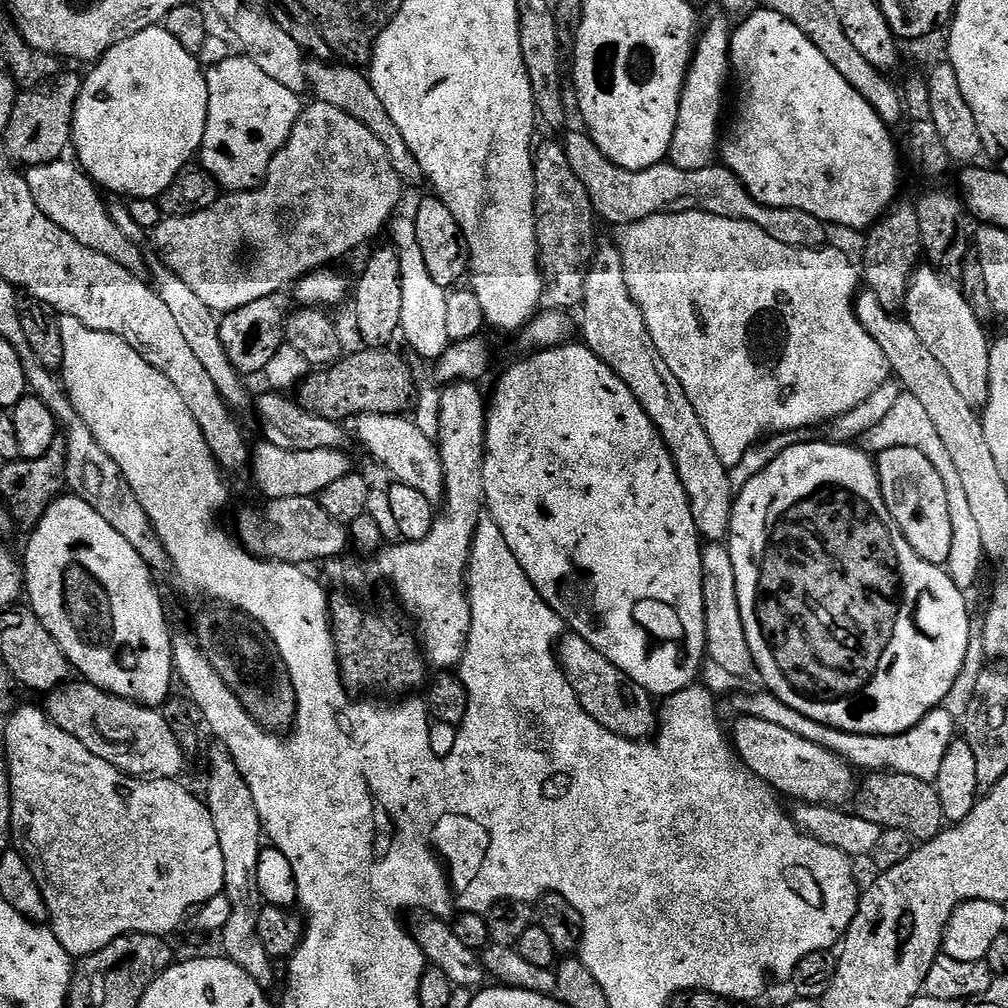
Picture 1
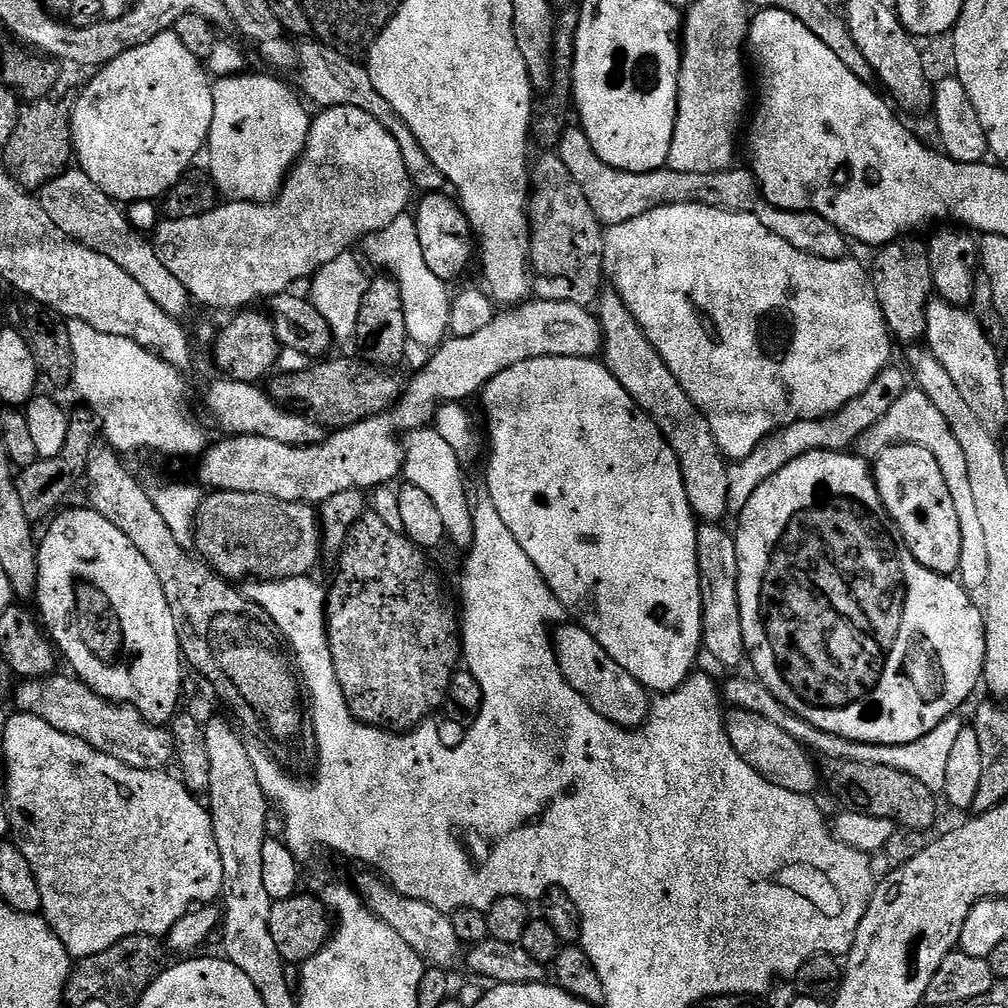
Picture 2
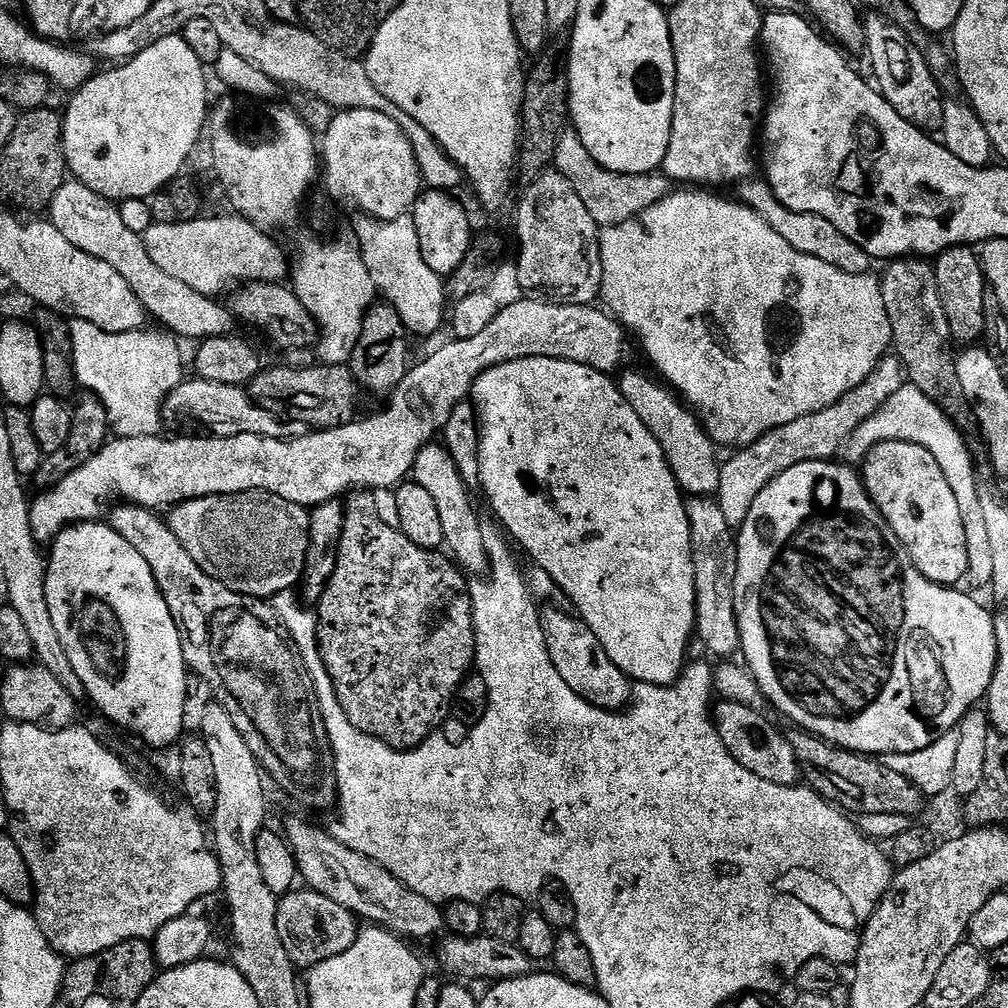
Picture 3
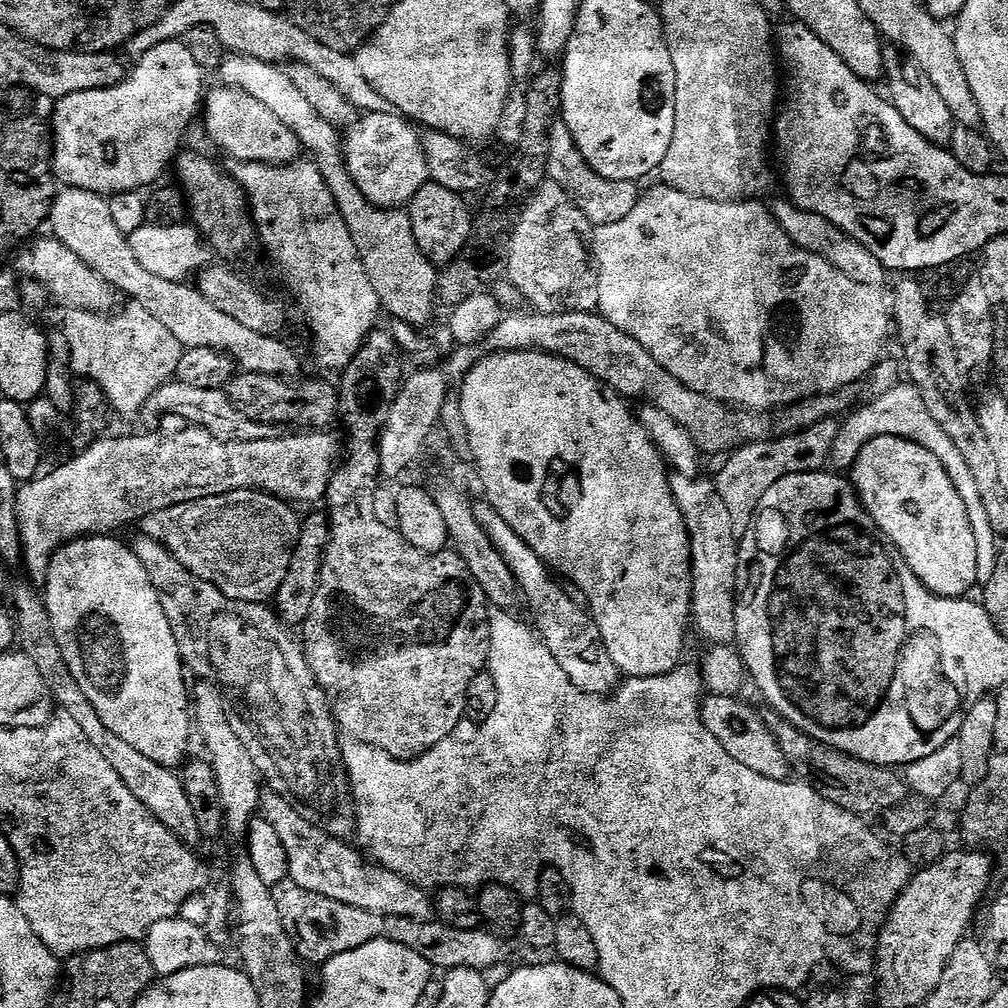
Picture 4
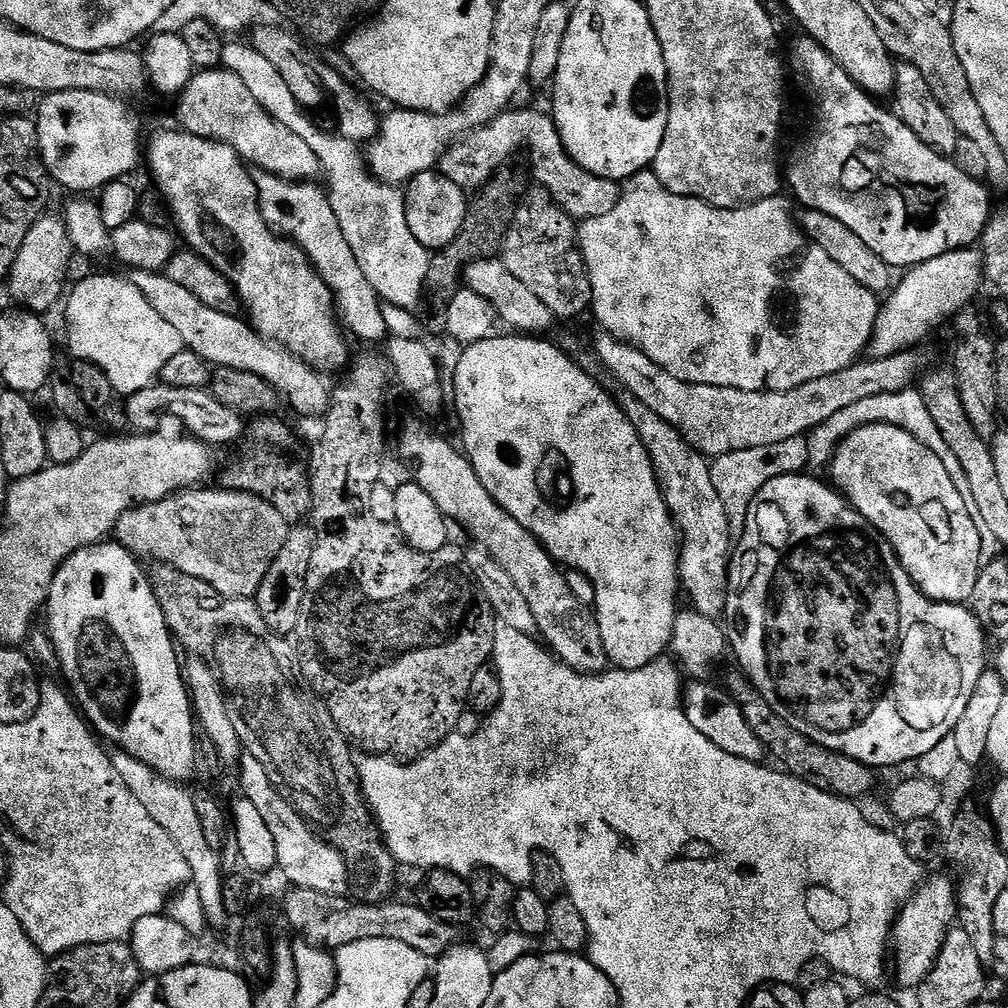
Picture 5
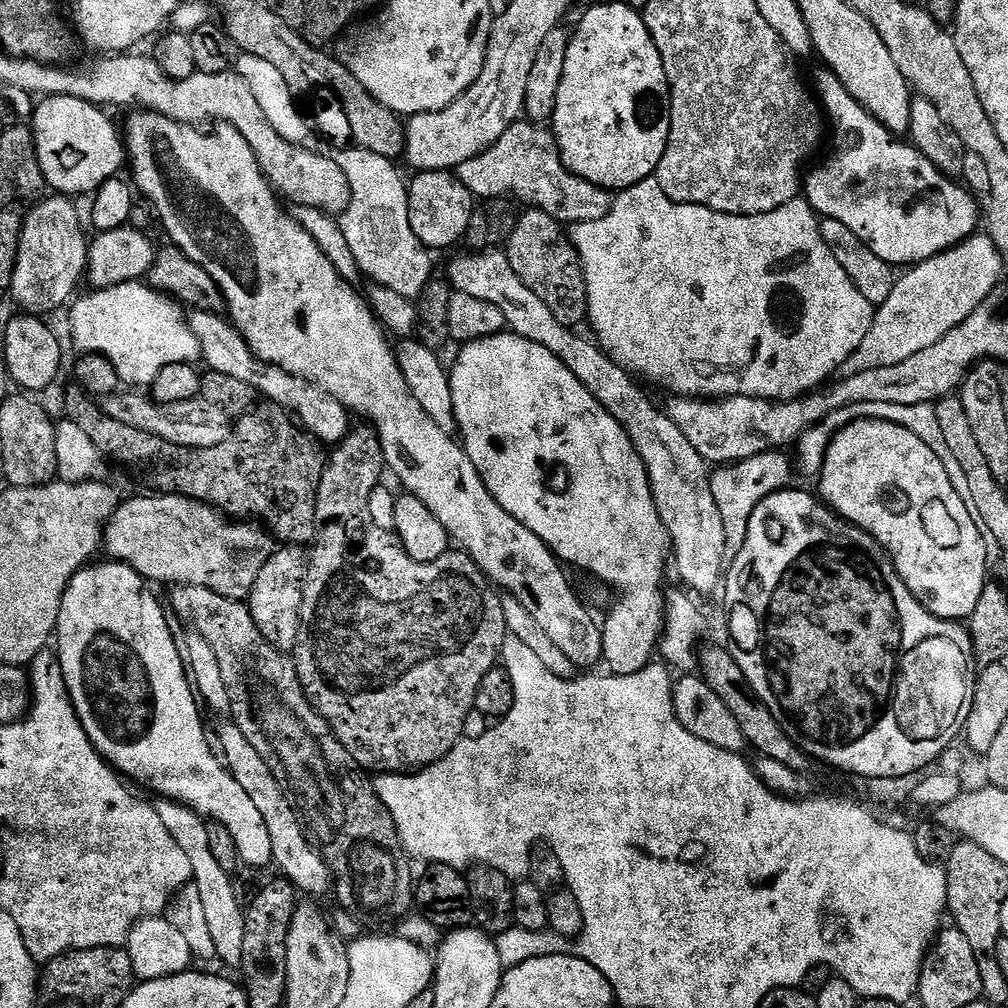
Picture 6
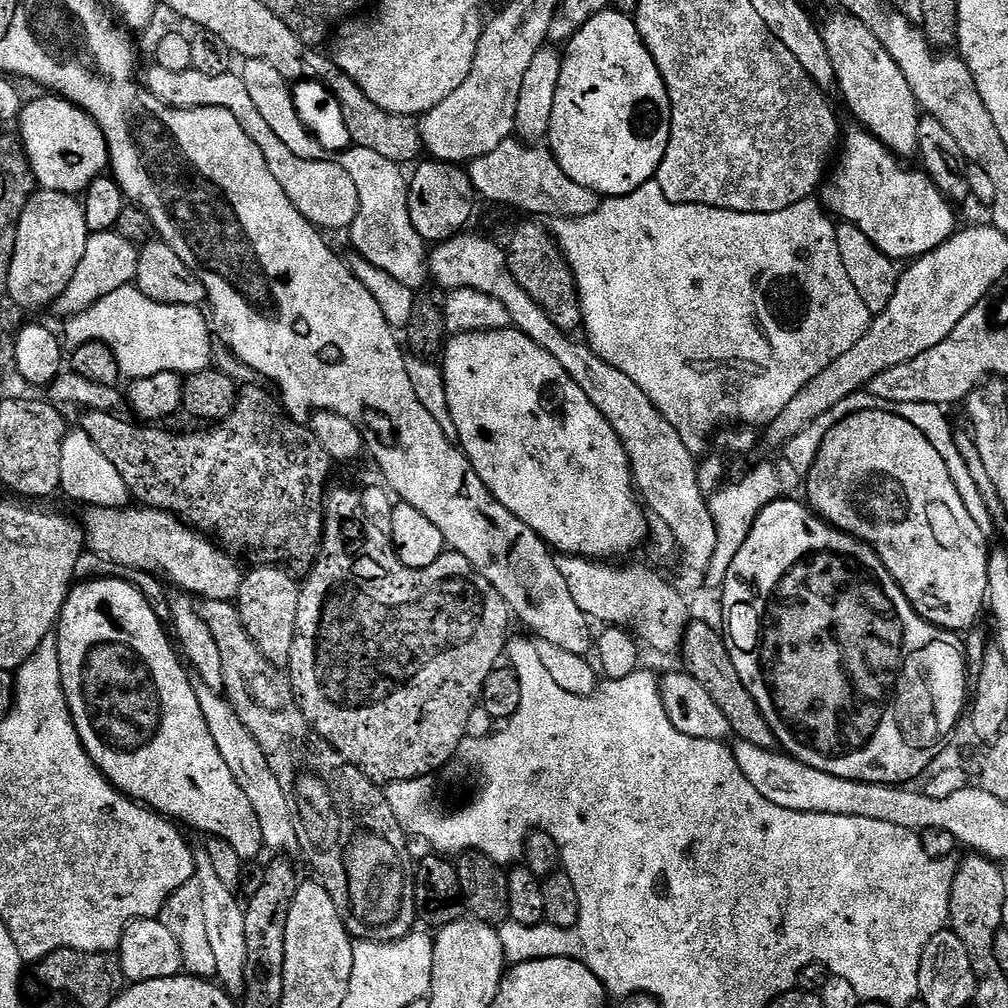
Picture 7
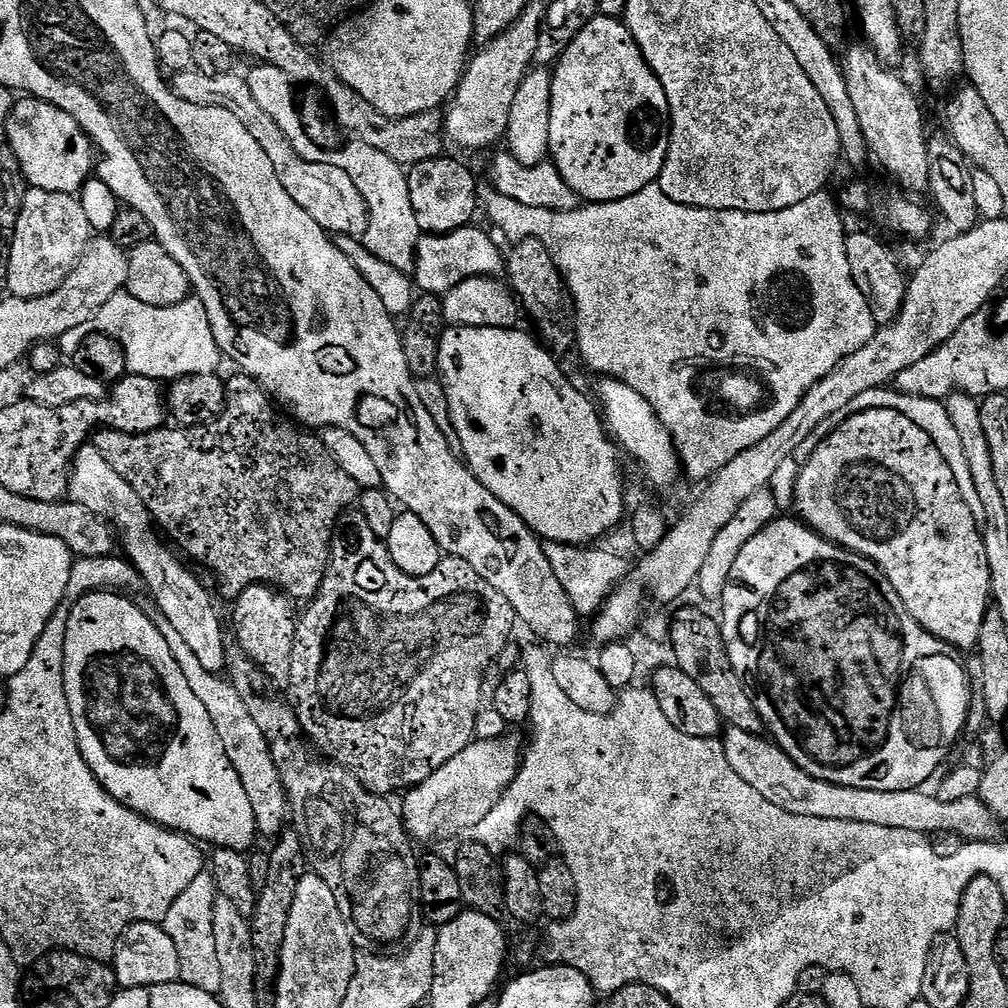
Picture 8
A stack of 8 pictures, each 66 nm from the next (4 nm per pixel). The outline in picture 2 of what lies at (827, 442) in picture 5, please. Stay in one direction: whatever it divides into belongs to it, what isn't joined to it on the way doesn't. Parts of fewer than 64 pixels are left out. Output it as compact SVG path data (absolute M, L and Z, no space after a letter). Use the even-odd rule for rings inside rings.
M909 390L886 410L886 414L876 425L870 426L854 443L855 455L875 458L887 448L896 444L913 444L922 446L934 454L938 466L942 470L942 478L946 478L946 486L950 490L950 498L954 498L954 510L958 510L958 526L962 530L962 558L958 569L958 579L969 593L979 593L986 586L986 574L990 574L988 551L982 525L974 503L974 494L970 490L970 478L966 474L966 458L958 447L950 426L946 426L946 418L938 411L938 406L926 398L919 390Z

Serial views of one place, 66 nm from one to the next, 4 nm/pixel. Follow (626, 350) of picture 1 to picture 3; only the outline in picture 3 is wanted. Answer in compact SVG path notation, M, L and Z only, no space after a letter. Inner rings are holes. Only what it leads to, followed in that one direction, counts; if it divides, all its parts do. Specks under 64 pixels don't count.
M623 372L618 376L620 392L626 402L634 406L638 418L646 422L646 430L650 430L650 434L658 438L658 446L662 446L662 454L666 454L666 462L678 482L680 491L692 498L715 497L719 490L722 464L720 460L716 461L717 445L713 437L709 433L708 437L703 426L696 421L697 413L667 383L661 382L655 375L652 377L644 372Z

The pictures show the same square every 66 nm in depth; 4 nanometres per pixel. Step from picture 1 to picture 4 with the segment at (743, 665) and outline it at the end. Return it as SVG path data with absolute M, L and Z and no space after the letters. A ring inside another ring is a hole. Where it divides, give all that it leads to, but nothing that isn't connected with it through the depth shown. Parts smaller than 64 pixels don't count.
M671 477L672 493L686 522L692 543L692 614L694 628L709 645L731 645L736 639L736 567L738 566L737 526L730 518L722 497L711 479Z

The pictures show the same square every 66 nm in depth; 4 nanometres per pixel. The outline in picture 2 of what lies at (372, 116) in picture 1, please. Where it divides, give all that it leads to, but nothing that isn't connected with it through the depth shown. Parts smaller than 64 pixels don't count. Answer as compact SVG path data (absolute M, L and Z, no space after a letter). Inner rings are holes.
M311 43L299 45L298 48L298 63L295 65L294 74L297 82L300 83L299 91L309 101L312 99L317 104L315 106L317 109L358 106L358 110L366 110L366 114L378 118L378 122L382 122L382 126L386 126L386 130L394 134L398 142L398 150L402 150L402 162L406 162L406 170L408 177L412 179L413 189L424 194L441 191L446 184L444 175L432 165L430 158L426 158L426 150L422 150L418 138L414 138L414 130L410 130L410 126L402 122L394 106L390 106L390 102L386 102L386 98L382 98L382 94L374 90L374 82L370 82L367 67L355 59L338 54L333 48L327 48L322 43Z

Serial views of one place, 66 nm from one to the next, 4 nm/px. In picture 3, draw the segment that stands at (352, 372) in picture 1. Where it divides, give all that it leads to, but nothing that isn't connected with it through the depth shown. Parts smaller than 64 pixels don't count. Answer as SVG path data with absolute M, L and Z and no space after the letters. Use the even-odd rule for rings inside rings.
M322 363L310 368L265 367L246 385L246 391L251 400L262 406L262 410L270 410L270 414L287 417L294 422L302 422L310 430L351 424L357 419L356 403L362 395L362 389L348 367L343 364Z

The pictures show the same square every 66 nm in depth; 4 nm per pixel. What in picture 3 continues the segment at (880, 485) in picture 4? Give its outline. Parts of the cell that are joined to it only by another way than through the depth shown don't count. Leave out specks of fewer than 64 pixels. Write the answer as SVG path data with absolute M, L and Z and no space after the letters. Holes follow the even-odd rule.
M882 442L878 446L874 446L874 450L870 450L870 454L862 461L862 479L864 488L868 491L868 496L876 503L876 509L884 515L885 525L893 537L898 539L899 547L903 548L908 554L913 566L926 578L930 578L930 582L935 584L943 584L945 586L956 586L968 575L968 551L966 550L966 526L962 522L962 510L958 510L958 502L954 499L954 490L950 490L950 482L946 482L946 474L942 474L942 466L938 466L938 462L934 462L934 454L930 454L930 450L926 450L922 446L918 446L914 442Z

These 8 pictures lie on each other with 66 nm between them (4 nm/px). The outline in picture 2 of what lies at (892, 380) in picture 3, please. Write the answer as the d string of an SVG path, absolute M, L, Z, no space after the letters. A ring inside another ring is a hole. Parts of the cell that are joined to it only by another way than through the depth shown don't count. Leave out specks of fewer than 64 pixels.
M895 366L884 368L861 396L854 398L835 415L822 419L796 420L794 423L772 432L746 458L731 463L727 474L729 511L738 514L745 508L750 496L754 494L754 490L766 478L772 477L794 458L814 451L847 451L862 433L865 433L870 426L876 425L884 417L886 410L890 410L890 406L894 406L894 402L898 402L898 398L902 398L904 392L909 391L910 380L906 372L905 376L903 370L895 368Z

